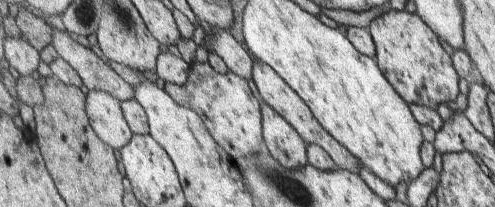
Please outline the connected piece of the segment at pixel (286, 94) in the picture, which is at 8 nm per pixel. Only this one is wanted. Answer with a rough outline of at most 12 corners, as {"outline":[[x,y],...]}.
{"outline":[[254,58],[264,102],[309,146],[321,145],[339,169],[362,165],[323,128],[306,100],[270,64]]}

